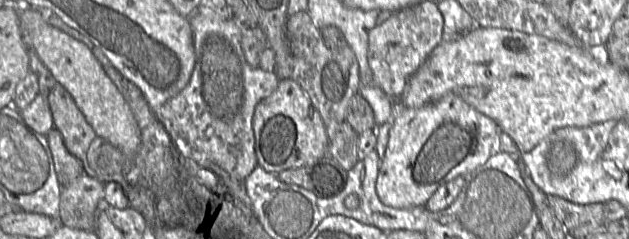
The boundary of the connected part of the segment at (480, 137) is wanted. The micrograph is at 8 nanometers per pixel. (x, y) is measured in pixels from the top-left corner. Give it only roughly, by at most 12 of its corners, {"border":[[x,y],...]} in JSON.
{"border":[[454,93],[395,101],[375,189],[393,208],[498,151],[497,123]]}

